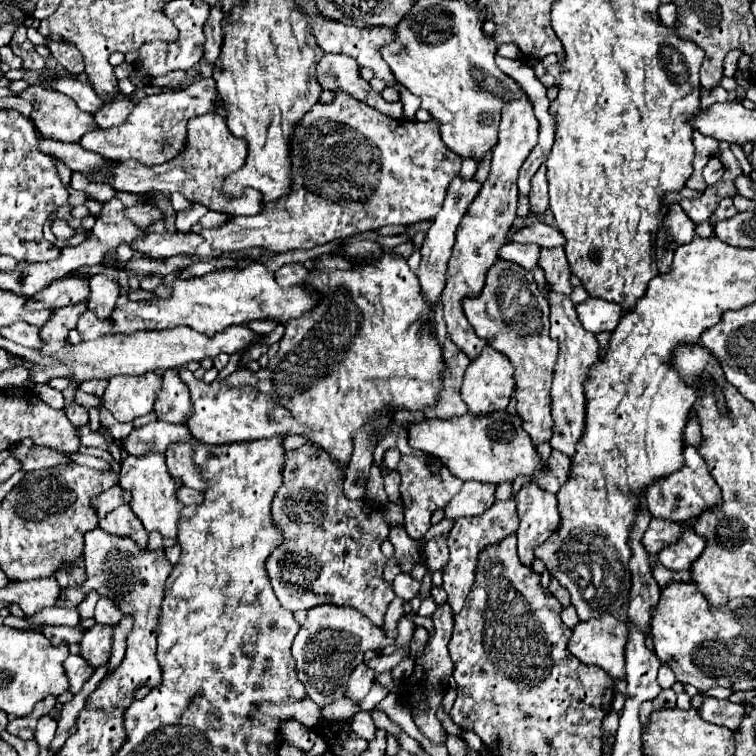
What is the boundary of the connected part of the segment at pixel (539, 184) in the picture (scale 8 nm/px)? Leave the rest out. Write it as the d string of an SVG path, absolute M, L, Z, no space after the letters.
M542 164L532 178L532 188L530 188L530 210L534 214L542 214L548 208L548 180L546 180L546 164Z

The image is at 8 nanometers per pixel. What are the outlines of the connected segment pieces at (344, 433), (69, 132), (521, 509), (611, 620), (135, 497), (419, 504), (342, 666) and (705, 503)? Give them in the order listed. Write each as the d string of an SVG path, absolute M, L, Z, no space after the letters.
M348 240L334 254L346 254L352 258L354 268L340 272L326 272L320 268L308 270L302 284L314 288L314 292L322 292L322 300L314 312L284 324L286 332L282 336L282 346L266 368L258 372L242 368L212 384L206 384L190 370L180 368L180 376L192 392L192 416L186 426L194 432L194 440L202 444L230 444L270 438L276 434L302 434L312 444L330 452L330 456L340 462L340 468L346 470L352 456L352 434L366 422L372 422L380 438L390 424L390 416L372 418L382 406L392 404L408 410L434 406L442 390L444 362L434 328L426 328L426 320L430 320L430 304L426 304L420 292L418 276L408 268L402 256L386 252L380 244L370 240Z
M28 86L20 92L20 98L32 102L34 110L30 118L34 120L34 128L38 128L44 138L78 142L82 134L96 128L92 114L82 112L74 100L60 92L52 92L42 86Z
M526 482L516 494L520 528L518 536L518 556L522 564L530 566L534 560L534 548L548 540L560 524L560 514L556 508L556 496L542 490L536 482Z
M602 614L598 618L590 618L588 622L578 622L572 628L572 636L568 642L568 650L572 656L582 660L582 664L596 664L604 668L604 672L612 680L624 678L624 644L628 640L628 628L626 622L618 620L612 614Z
M150 452L146 456L128 456L122 460L122 470L120 470L120 482L122 490L128 490L132 500L130 508L132 512L140 518L144 528L148 532L158 530L164 538L176 538L176 528L178 528L178 518L180 510L184 508L176 500L176 490L182 486L178 480L174 480L166 468L164 456L160 452Z
M402 456L397 470L402 478L400 494L402 494L402 502L404 502L404 528L410 538L422 538L430 528L430 518L432 518L434 510L446 506L452 500L452 496L458 494L458 490L464 482L460 482L456 476L452 476L444 466L440 468L440 472L434 472L426 458L416 458L416 456Z
M320 604L308 610L306 622L300 626L296 640L292 644L292 656L296 658L298 680L304 684L306 694L318 704L326 706L338 698L344 698L346 682L352 670L362 664L362 656L366 650L376 646L388 646L390 638L372 624L362 612L350 606L334 606Z
M684 446L682 452L684 452L684 466L666 476L666 480L656 480L654 484L650 484L650 488L646 488L646 506L654 518L692 520L698 514L702 514L706 508L722 502L720 488L710 476L706 462L702 462L698 450L694 446Z

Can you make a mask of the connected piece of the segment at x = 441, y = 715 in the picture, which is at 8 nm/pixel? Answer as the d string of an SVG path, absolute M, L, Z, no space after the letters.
M440 707L439 710L437 711L437 717L439 718L442 725L450 735L458 737L462 736L463 728L458 726L451 720L450 716L448 716L443 710L443 707Z

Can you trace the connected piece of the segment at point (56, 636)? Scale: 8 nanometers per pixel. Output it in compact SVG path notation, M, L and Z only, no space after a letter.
M80 624L74 626L74 628L68 628L68 626L44 626L42 632L52 642L52 646L58 646L58 644L76 644L76 642L82 640L82 634L84 634Z

